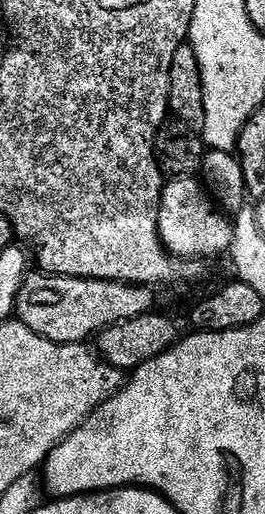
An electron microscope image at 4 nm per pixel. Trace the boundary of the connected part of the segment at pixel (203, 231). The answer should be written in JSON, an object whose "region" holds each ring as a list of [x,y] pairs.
{"region":[[[196,177],[172,179],[161,192],[161,243],[170,254],[182,260],[210,260],[216,254],[228,255],[234,223],[224,216],[217,202]]]}

